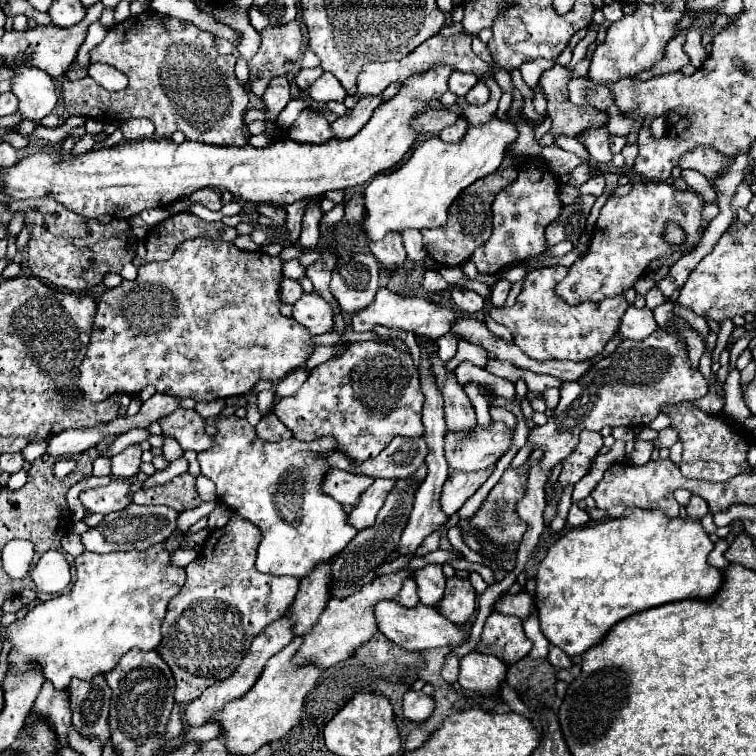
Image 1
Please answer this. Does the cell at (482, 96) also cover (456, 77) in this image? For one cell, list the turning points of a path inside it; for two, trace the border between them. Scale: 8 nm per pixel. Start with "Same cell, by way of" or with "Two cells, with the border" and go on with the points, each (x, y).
Two cells, with the border (461, 100), (480, 79)

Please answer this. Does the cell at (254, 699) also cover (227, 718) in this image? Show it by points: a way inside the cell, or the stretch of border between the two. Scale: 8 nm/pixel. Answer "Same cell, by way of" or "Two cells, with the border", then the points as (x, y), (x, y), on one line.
Same cell, by way of (239, 704)

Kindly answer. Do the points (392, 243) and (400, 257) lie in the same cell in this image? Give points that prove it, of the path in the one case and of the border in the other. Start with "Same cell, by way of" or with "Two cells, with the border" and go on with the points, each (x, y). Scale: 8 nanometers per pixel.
Same cell, by way of (391, 252)

